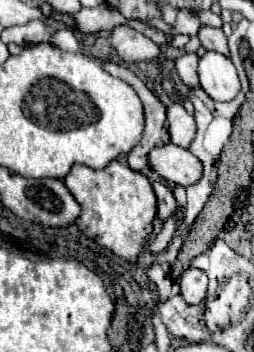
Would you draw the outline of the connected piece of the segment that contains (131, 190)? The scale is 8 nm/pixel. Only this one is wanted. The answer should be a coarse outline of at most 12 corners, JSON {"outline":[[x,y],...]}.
{"outline":[[114,160],[64,184],[82,234],[134,264],[158,210],[150,180]]}

